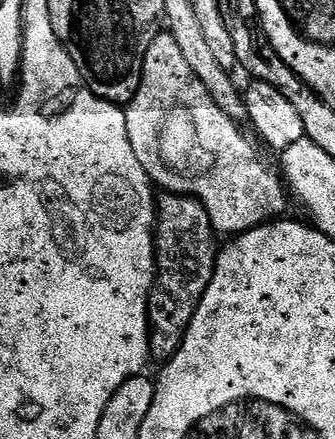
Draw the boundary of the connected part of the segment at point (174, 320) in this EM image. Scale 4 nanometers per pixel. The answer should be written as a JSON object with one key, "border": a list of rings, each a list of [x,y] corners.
{"border":[[[162,194],[156,200],[156,237],[154,254],[156,257],[156,275],[154,289],[150,291],[150,354],[155,361],[165,362],[174,357],[186,337],[188,326],[208,290],[214,277],[214,268],[218,265],[220,244],[217,244],[216,233],[208,218],[208,210],[201,202],[190,196]]]}

